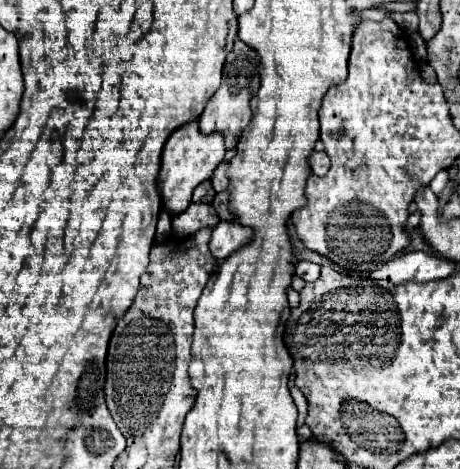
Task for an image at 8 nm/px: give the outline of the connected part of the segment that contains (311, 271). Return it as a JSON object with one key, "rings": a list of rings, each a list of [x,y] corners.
{"rings":[[[298,262],[296,276],[300,276],[304,282],[314,282],[320,276],[320,266],[312,264],[312,262]]]}

